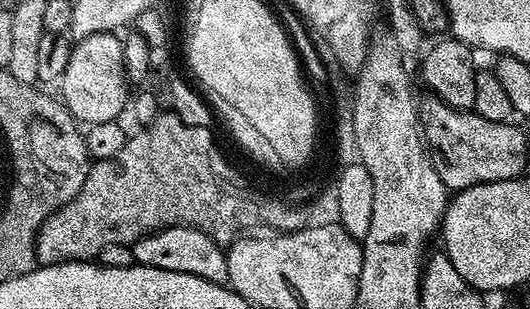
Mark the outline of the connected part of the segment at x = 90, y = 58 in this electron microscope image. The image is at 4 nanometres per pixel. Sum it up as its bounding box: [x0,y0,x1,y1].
[60,32,128,126]

